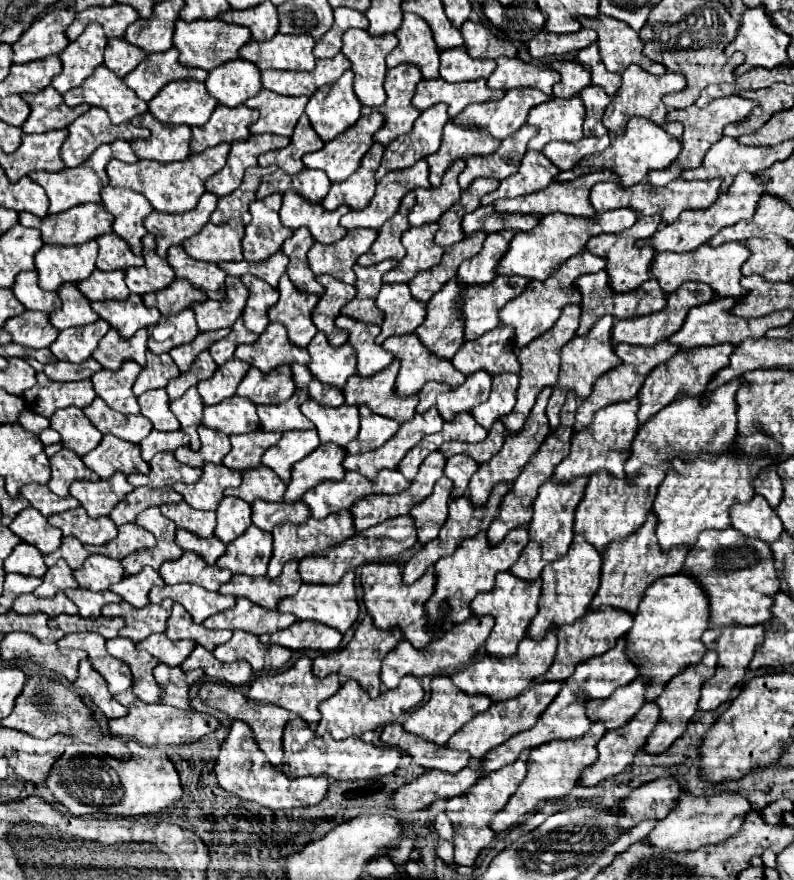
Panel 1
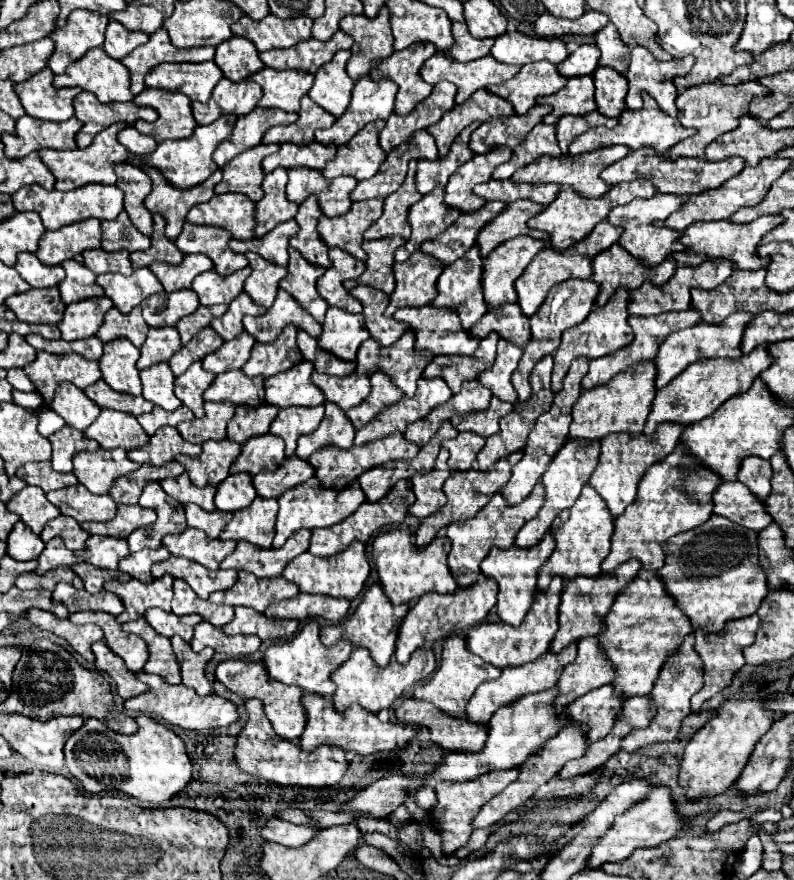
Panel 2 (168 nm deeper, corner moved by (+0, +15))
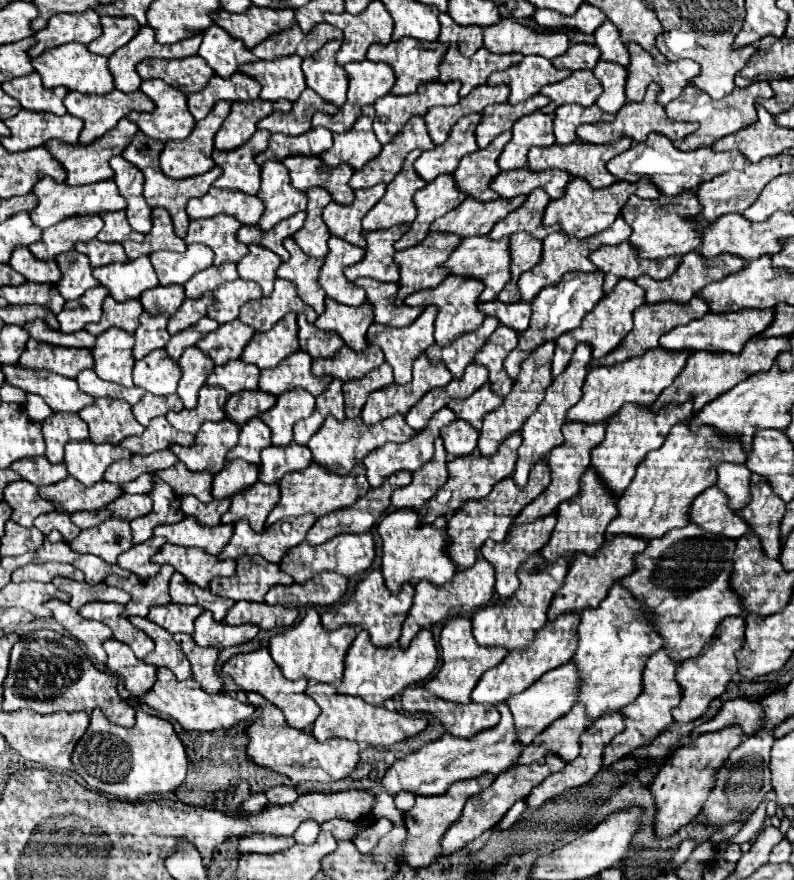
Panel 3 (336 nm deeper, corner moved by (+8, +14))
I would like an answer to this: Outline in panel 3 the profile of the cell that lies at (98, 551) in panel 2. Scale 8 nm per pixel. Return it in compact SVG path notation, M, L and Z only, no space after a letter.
M110 517L102 525L80 531L80 535L70 541L70 547L76 553L92 553L114 565L118 555L134 545L132 537L128 519Z

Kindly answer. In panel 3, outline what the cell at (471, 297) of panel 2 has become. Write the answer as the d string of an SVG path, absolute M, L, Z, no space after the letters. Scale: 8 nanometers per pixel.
M466 237L460 241L460 245L452 251L446 265L452 275L464 275L464 277L480 277L484 281L484 293L480 295L480 301L494 301L498 293L504 289L504 285L510 281L510 237L502 239L490 239L484 237Z

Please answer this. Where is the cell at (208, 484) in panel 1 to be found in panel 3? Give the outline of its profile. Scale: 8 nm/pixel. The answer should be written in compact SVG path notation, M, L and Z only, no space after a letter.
M222 419L216 423L206 421L196 433L196 441L190 447L172 445L170 451L192 471L210 471L218 473L224 463L228 451L236 445L240 429L230 419Z

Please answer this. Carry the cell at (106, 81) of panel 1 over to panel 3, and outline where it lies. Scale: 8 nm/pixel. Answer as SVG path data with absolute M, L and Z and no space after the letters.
M66 43L60 47L52 47L46 49L46 53L42 53L40 57L32 59L32 65L36 69L36 73L40 73L44 87L52 89L58 85L68 87L70 91L80 91L80 93L96 93L96 95L106 95L114 89L114 81L112 81L112 73L108 71L108 59L94 55L86 49L86 45L82 43Z

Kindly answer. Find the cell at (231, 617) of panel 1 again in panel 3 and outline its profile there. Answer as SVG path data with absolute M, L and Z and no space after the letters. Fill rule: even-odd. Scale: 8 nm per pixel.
M244 556L238 561L232 577L216 577L210 583L212 593L230 597L234 601L262 601L272 585L290 585L294 579L278 565L268 563L263 557ZM245 562L247 565L244 565Z

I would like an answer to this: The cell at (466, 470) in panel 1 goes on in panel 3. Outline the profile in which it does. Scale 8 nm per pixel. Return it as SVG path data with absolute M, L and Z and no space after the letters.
M456 419L454 423L440 429L440 437L444 441L448 455L462 457L462 455L470 455L476 449L478 431L472 425L466 425L466 421Z

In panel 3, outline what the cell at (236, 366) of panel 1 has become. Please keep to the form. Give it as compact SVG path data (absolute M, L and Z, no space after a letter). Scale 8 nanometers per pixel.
M236 319L206 333L206 337L200 339L198 347L204 349L204 353L208 353L216 365L224 365L232 359L240 359L242 349L252 339L252 335L254 329Z

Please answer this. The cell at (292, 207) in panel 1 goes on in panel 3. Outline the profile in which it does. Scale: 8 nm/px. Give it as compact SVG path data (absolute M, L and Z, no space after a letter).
M290 155L284 159L284 165L290 169L290 179L296 189L306 191L318 185L328 189L332 199L340 205L350 205L354 201L354 191L348 185L354 173L350 165L340 163L338 167L328 167L316 155Z

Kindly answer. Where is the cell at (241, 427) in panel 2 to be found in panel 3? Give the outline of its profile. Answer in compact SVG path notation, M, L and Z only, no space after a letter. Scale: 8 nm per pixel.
M264 391L236 393L230 395L230 399L226 401L226 415L230 421L234 421L240 427L248 419L258 417L260 413L272 409L274 403L276 403L276 395L272 393L264 393Z

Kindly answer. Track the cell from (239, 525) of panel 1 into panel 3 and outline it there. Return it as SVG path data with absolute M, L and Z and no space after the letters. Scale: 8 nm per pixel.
M240 459L228 461L222 467L222 471L218 471L214 475L214 483L212 483L214 499L232 497L238 491L242 491L244 487L256 483L258 481L258 471L260 471L260 465L252 465L252 463L240 461Z

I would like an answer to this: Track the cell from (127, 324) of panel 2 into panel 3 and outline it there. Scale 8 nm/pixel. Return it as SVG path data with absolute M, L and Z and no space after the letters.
M110 295L104 299L102 309L104 309L102 319L98 323L90 323L90 325L84 327L94 337L98 337L102 331L106 331L110 327L118 327L118 329L124 329L128 333L134 333L136 331L136 325L138 325L138 317L144 311L142 309L142 303L138 299L118 303Z

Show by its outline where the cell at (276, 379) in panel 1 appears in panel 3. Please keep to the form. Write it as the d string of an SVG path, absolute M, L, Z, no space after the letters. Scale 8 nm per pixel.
M288 313L270 331L254 333L242 351L242 361L254 363L260 369L270 369L284 361L284 357L296 353L298 347L296 313Z

